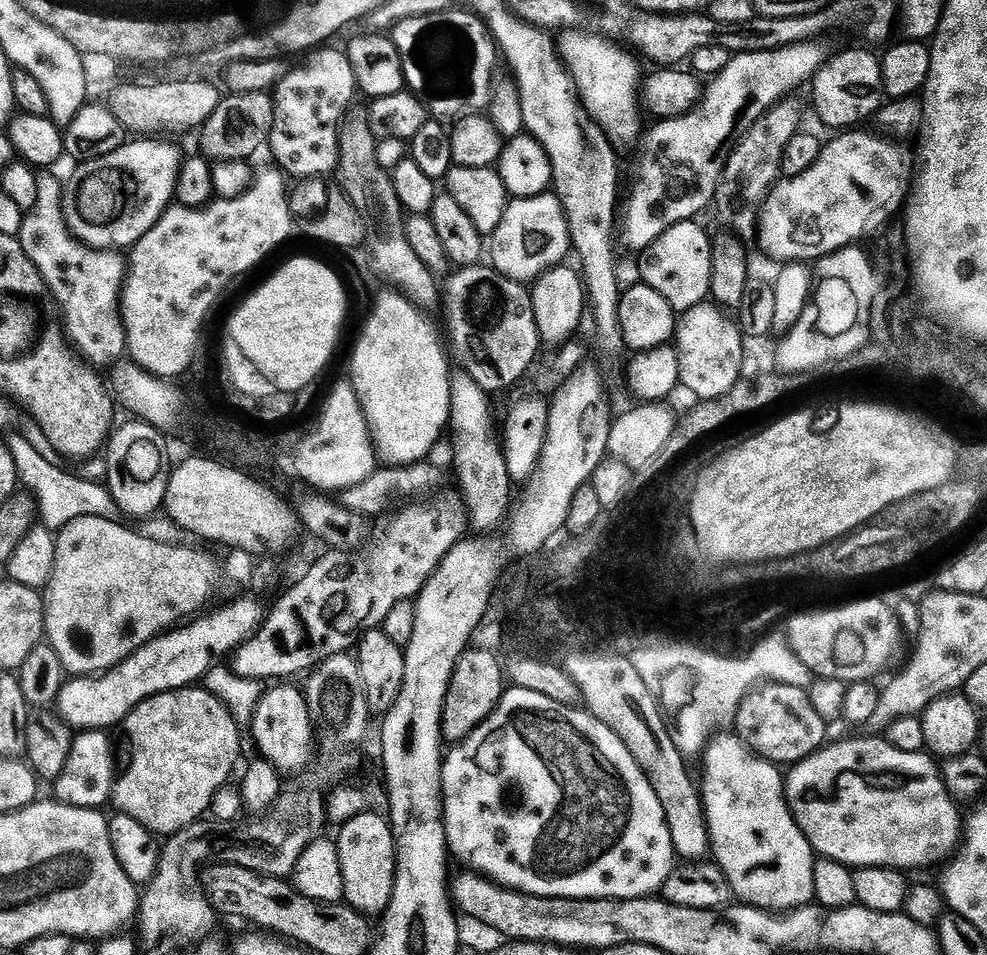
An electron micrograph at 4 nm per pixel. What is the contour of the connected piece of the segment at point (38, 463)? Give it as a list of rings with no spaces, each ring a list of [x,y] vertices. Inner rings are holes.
[[[23,433],[7,439],[7,446],[14,458],[19,483],[37,499],[38,516],[41,525],[53,534],[78,517],[100,517],[107,521],[120,522],[122,513],[107,487],[68,474],[63,467],[51,466],[36,452]]]

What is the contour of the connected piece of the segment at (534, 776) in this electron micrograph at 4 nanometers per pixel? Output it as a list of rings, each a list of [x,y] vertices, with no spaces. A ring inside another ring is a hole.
[[[515,686],[509,687],[507,691],[505,691],[503,698],[501,698],[500,705],[497,706],[468,737],[455,745],[455,747],[451,749],[452,753],[450,753],[449,756],[447,753],[446,759],[442,764],[442,791],[444,793],[444,833],[448,839],[448,850],[451,859],[453,861],[461,860],[461,862],[468,867],[465,869],[487,878],[491,883],[513,892],[523,892],[526,896],[547,896],[550,900],[639,900],[649,897],[652,893],[655,893],[652,892],[655,888],[657,891],[657,889],[663,885],[674,867],[674,853],[672,843],[670,842],[670,830],[666,822],[666,814],[662,810],[662,802],[658,802],[658,794],[654,794],[654,786],[648,781],[645,773],[643,776],[640,776],[643,772],[642,769],[636,772],[639,766],[638,762],[632,764],[634,754],[630,754],[630,750],[624,752],[626,748],[620,748],[622,738],[618,738],[618,734],[614,734],[614,730],[610,730],[610,726],[606,726],[597,716],[593,716],[589,711],[583,710],[584,712],[579,712],[576,706],[559,704],[550,698],[540,700],[541,696],[542,694],[538,694],[534,690],[526,690],[525,688],[517,688]],[[585,762],[588,765],[586,772],[584,772],[584,768],[580,768],[580,772],[572,772],[572,768],[564,768],[564,772],[560,772],[560,764],[584,764]]]

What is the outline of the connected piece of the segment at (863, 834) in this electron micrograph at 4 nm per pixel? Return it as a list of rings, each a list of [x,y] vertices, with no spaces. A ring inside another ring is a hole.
[[[880,738],[880,740],[846,740],[838,744],[831,744],[829,743],[821,748],[819,752],[813,752],[805,760],[801,760],[799,764],[789,771],[792,773],[789,774],[788,772],[786,776],[788,808],[792,811],[802,834],[812,844],[812,850],[816,854],[819,854],[825,860],[846,864],[853,870],[863,870],[865,868],[909,870],[908,868],[928,868],[931,864],[941,863],[940,865],[943,865],[957,851],[958,845],[962,840],[962,816],[960,820],[960,812],[956,809],[956,806],[958,807],[957,801],[948,792],[941,765],[931,755],[924,752],[903,752],[888,743],[887,739],[884,738]]]

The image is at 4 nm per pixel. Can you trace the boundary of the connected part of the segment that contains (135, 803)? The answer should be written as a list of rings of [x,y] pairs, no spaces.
[[[191,686],[187,688],[178,689],[171,692],[158,693],[156,696],[148,697],[141,702],[136,709],[134,709],[122,723],[122,730],[128,735],[128,744],[132,747],[132,761],[128,764],[128,769],[124,773],[119,773],[118,779],[115,781],[110,797],[111,803],[116,803],[115,811],[122,816],[129,816],[137,820],[160,838],[169,838],[175,835],[176,832],[183,832],[193,827],[192,823],[199,818],[200,815],[207,813],[212,807],[212,799],[214,794],[223,784],[229,783],[233,779],[232,767],[236,764],[236,758],[240,752],[240,734],[237,722],[228,712],[227,707],[212,693],[206,691],[200,686]]]

